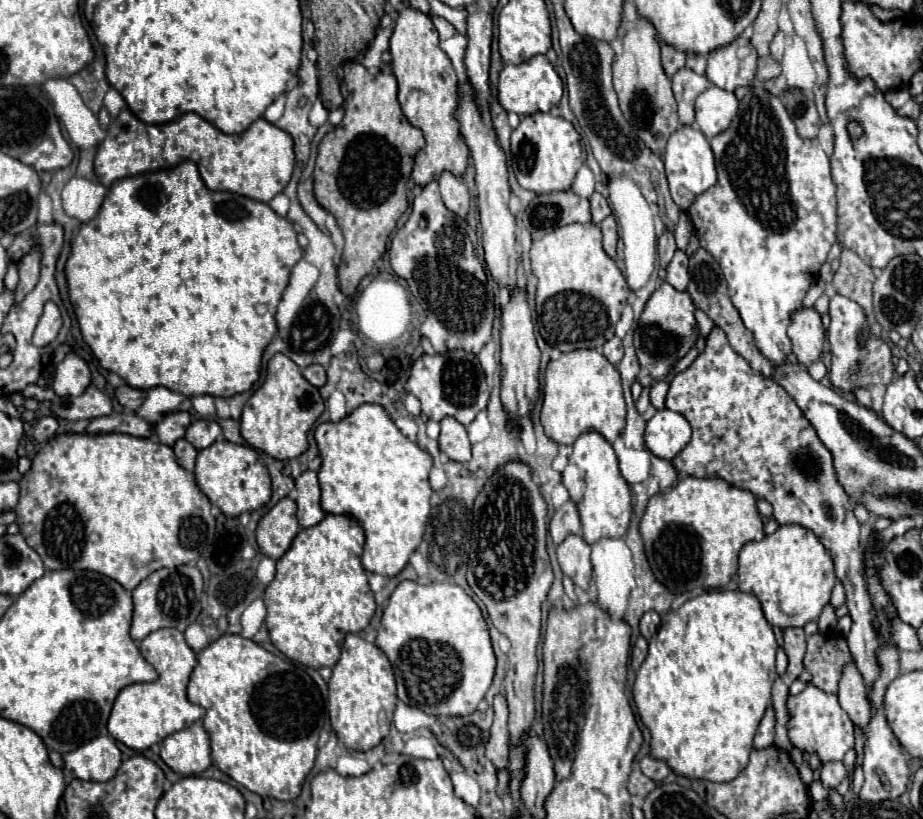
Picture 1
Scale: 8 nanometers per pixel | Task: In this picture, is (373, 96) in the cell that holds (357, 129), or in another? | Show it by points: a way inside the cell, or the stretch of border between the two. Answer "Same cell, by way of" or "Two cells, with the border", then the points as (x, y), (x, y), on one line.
Same cell, by way of (372, 114)

